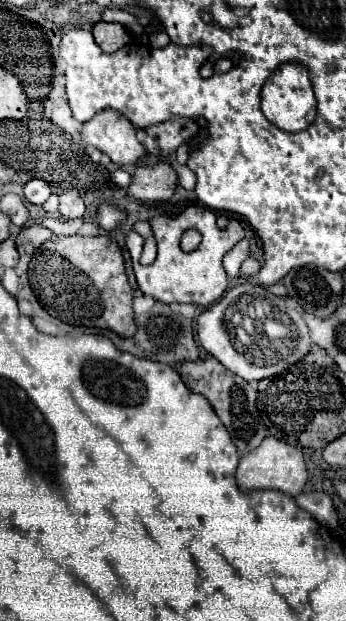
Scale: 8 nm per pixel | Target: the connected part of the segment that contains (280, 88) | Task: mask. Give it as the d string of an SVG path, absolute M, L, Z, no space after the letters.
M297 62L277 66L261 90L261 110L269 122L273 122L277 128L285 132L305 130L317 114L317 100L313 94L313 84L309 80L309 70Z

